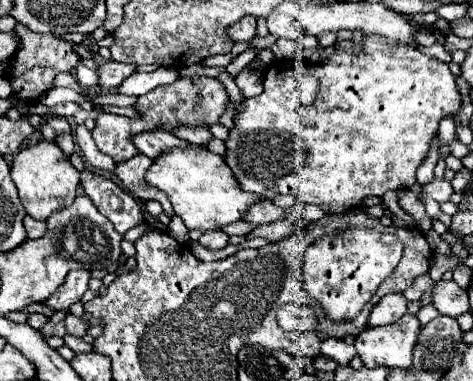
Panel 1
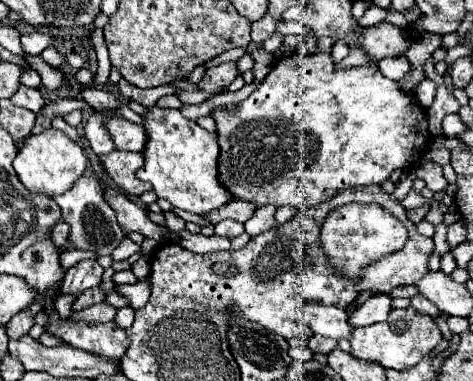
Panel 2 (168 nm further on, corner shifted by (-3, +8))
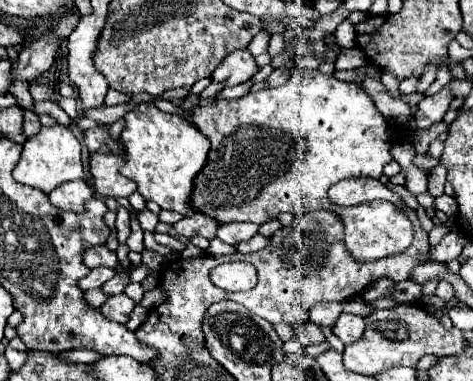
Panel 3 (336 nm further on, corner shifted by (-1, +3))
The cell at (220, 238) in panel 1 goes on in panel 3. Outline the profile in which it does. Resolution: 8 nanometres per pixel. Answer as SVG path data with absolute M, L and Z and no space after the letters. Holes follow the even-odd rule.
M226 223L226 225L220 225L218 227L218 237L224 243L230 243L230 245L248 241L256 233L258 233L258 227L256 225L250 225L250 223Z

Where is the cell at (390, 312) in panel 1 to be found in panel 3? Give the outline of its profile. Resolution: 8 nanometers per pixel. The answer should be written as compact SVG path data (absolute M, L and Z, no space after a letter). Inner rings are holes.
M342 313L334 325L334 335L344 343L350 345L352 341L360 339L364 333L364 317L356 317L356 315L346 315Z

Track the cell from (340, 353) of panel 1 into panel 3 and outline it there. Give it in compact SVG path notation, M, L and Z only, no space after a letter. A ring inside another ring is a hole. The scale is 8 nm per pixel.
M340 303L316 305L314 309L310 309L310 321L312 321L314 325L334 329L334 323L336 323L336 319L340 317L340 313L342 313L342 305L340 305Z

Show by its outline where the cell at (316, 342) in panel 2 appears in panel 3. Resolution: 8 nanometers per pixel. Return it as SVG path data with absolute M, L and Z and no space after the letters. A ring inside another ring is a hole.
M306 323L302 329L298 329L298 339L302 345L316 345L316 343L324 343L326 337L322 333L322 329L314 323Z

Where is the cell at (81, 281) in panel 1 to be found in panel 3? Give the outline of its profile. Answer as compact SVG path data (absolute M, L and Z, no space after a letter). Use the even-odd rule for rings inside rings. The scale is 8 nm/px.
M96 267L96 269L92 269L86 277L82 277L80 281L78 281L78 287L82 289L82 291L88 291L88 289L94 289L94 287L102 287L108 279L112 279L116 275L116 271L114 269L110 269L110 267Z

